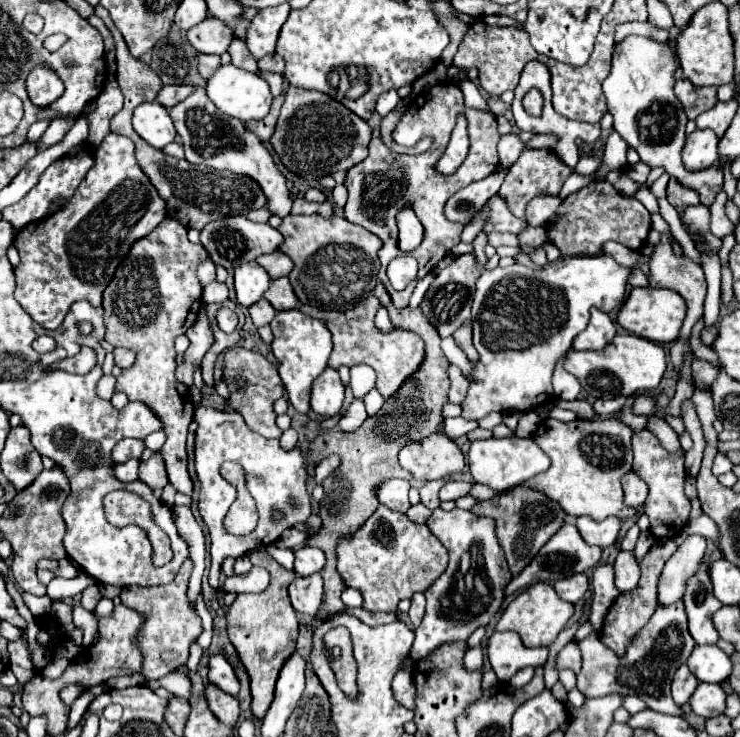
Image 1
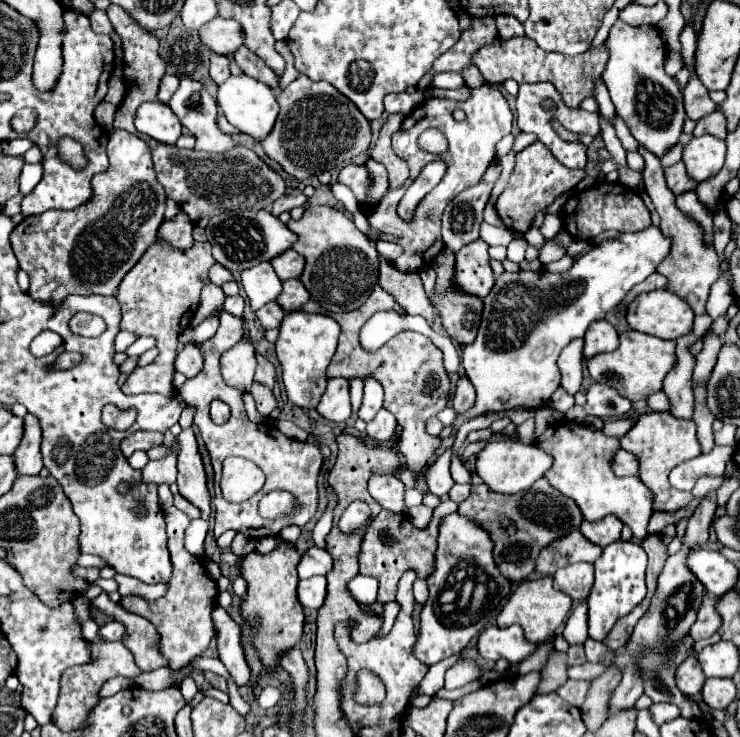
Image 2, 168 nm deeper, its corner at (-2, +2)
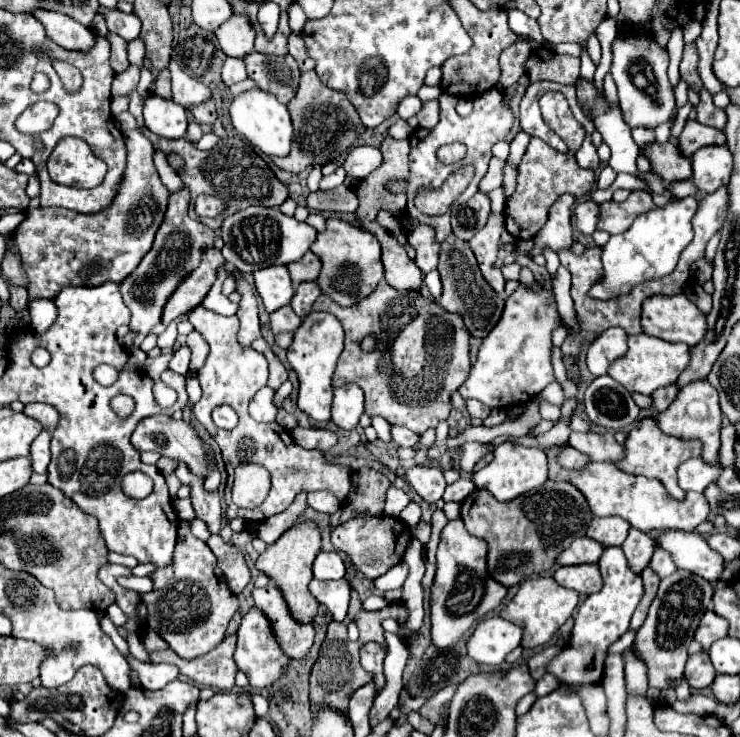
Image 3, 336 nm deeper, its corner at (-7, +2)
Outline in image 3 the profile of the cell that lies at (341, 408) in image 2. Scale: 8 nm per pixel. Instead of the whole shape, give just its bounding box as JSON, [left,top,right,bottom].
[331,384,363,430]

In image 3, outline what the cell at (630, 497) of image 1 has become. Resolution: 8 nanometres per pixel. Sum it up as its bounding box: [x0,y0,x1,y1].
[569,432,625,462]

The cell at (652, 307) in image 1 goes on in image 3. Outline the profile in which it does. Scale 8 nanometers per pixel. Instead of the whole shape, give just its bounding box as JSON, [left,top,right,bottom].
[641,294,707,346]

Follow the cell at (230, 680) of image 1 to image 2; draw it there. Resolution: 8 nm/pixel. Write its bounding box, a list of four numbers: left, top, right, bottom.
[212,608,250,686]

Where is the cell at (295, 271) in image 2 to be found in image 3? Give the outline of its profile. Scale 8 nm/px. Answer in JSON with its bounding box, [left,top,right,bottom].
[287,252,321,286]

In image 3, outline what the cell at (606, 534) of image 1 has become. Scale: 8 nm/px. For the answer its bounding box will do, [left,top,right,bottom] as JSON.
[587,516,629,548]

